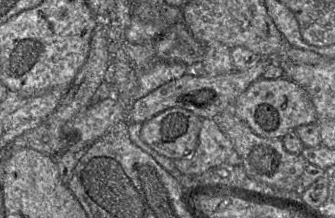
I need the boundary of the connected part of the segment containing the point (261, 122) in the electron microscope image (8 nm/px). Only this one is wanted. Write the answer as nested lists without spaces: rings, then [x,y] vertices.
[[[283,76],[277,79],[259,78],[254,81],[237,98],[233,112],[255,134],[264,138],[282,139],[301,125],[318,122],[315,107],[305,89]]]

